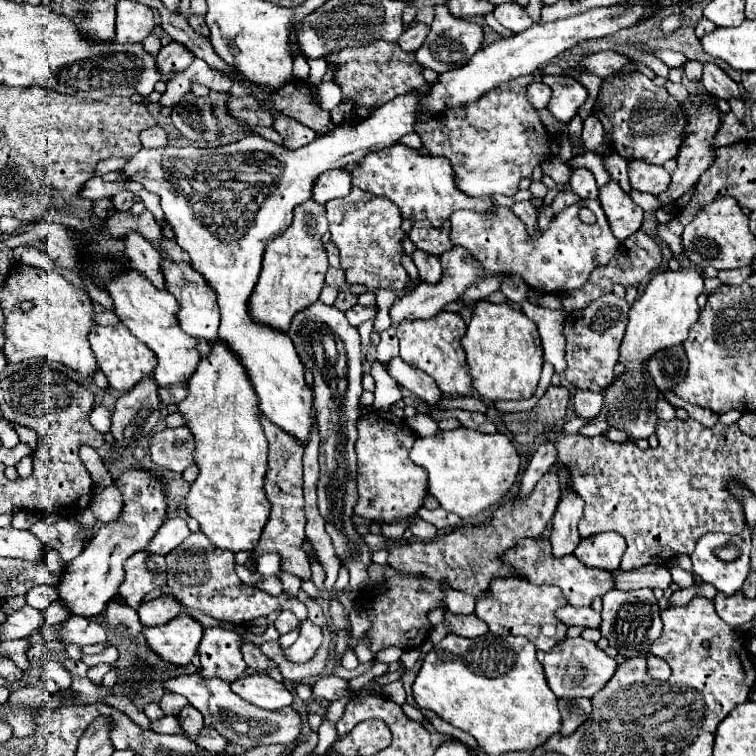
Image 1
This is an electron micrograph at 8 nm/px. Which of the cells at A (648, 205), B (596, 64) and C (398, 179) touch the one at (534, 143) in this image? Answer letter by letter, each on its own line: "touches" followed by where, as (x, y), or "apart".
A: apart
B: apart
C: touches (454, 178)

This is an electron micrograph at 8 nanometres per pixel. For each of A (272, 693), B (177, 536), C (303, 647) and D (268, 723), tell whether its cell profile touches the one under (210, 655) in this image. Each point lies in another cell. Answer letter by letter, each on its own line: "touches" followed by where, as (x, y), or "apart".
A: touches (238, 678)
B: apart
C: apart
D: touches (213, 676)

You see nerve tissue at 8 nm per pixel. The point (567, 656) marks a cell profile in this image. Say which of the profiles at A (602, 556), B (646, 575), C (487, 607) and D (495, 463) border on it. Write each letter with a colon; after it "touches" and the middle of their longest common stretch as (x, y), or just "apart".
A: apart
B: apart
C: touches (552, 648)
D: apart

